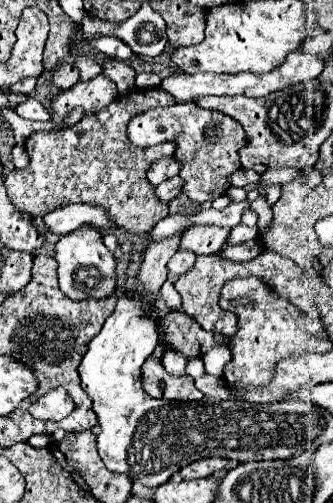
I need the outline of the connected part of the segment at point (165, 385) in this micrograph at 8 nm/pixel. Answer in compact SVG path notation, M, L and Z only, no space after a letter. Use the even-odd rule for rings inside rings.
M157 354L147 358L143 364L143 388L151 398L167 398L167 400L201 400L203 394L195 388L191 376L171 376Z

